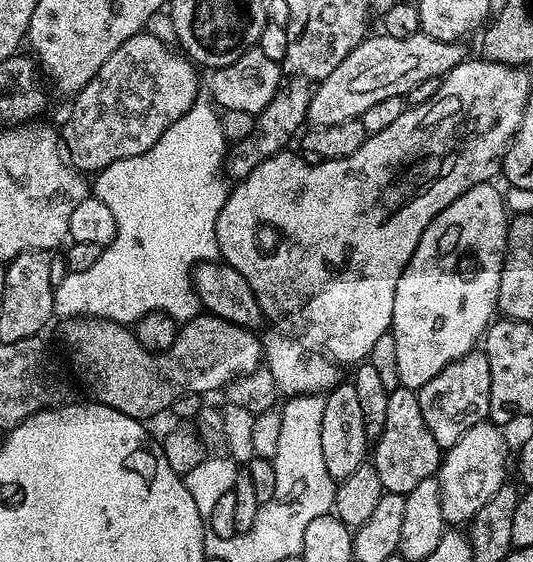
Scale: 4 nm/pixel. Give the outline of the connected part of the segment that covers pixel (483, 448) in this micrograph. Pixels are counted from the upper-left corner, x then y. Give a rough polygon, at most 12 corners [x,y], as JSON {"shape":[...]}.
{"shape":[[479,421],[442,454],[445,522],[470,522],[508,480],[504,430]]}

